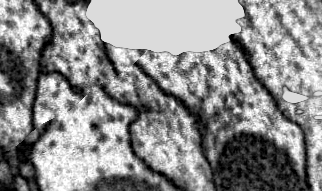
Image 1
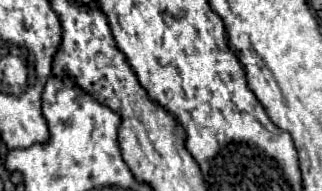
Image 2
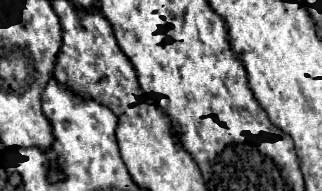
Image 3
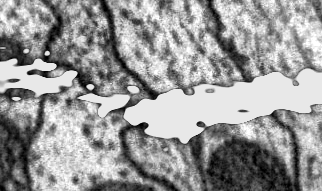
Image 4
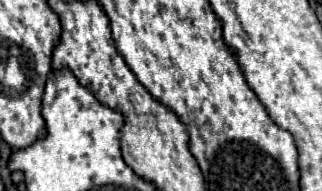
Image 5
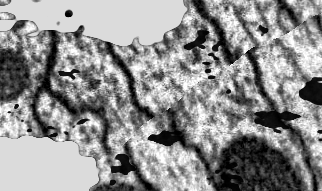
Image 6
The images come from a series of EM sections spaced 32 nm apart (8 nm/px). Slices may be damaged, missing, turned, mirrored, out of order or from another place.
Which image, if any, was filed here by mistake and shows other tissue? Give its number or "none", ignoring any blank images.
none

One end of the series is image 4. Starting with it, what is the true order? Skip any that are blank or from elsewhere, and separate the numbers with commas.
4, 1, 5, 2, 3, 6

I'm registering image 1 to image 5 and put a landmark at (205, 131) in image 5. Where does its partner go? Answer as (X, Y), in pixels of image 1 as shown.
(214, 125)

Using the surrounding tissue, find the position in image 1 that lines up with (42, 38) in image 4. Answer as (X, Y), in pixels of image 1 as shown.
(33, 44)

